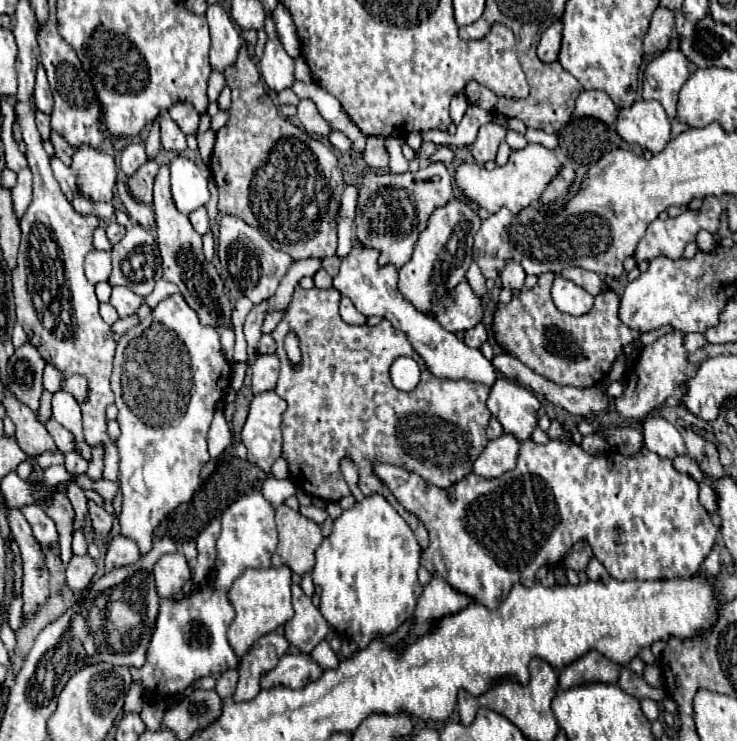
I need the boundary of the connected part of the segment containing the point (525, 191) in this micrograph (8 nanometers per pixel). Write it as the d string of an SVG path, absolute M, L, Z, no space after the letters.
M528 144L522 150L514 150L504 166L496 166L492 170L486 170L476 162L464 162L456 168L454 178L468 202L486 208L488 212L498 212L498 208L506 206L512 214L516 214L522 208L536 204L540 200L544 188L548 186L552 176L556 176L558 170L560 170L560 160L554 156L552 150L546 150L540 144Z

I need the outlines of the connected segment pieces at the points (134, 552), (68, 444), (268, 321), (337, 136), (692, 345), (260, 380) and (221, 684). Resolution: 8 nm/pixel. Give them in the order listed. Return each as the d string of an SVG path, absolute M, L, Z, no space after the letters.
M114 536L108 542L104 562L106 562L106 570L112 570L112 568L122 568L122 566L136 564L138 558L140 558L140 550L138 550L134 540L128 540L124 536Z
M50 418L50 424L44 424L46 430L50 432L58 450L62 454L68 454L68 452L74 452L76 450L76 442L74 442L74 434L70 430L66 430L62 424L58 424L54 418Z
M285 309L266 312L266 316L264 316L264 326L262 326L262 332L264 332L264 334L270 334L270 332L276 328L276 324L282 320L285 313Z
M332 132L332 136L330 136L330 142L332 142L332 146L336 146L340 152L346 152L346 150L350 150L352 148L352 140L344 134L344 132Z
M702 332L688 334L688 336L684 338L684 346L686 346L686 350L688 350L688 352L694 352L694 350L702 348L704 344L706 344L706 338L704 338L704 334L702 334Z
M276 354L258 356L250 368L252 368L252 390L254 390L254 394L274 390L276 380L278 380L278 370L280 370L280 362L278 362Z
M232 668L232 670L226 670L218 676L214 690L218 692L218 696L222 700L228 700L228 698L232 698L232 694L236 690L236 684L238 684L238 670Z

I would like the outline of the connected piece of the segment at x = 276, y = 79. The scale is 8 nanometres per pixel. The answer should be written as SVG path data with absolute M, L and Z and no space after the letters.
M266 14L264 30L266 30L268 40L266 40L264 56L260 60L260 74L262 74L264 82L268 84L268 88L280 92L284 88L290 88L294 82L294 60L286 54L280 38L278 38L272 14Z

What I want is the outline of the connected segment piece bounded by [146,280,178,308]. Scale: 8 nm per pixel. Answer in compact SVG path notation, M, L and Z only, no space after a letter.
M158 280L154 286L154 292L146 298L146 302L150 304L150 308L154 308L158 302L162 302L164 298L168 298L170 294L176 294L176 292L178 292L176 284L172 284L168 280Z

